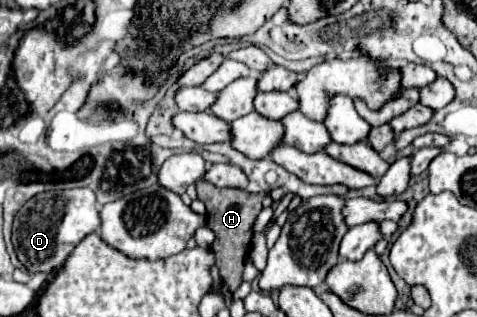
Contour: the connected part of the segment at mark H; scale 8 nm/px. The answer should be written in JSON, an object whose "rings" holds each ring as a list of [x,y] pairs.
{"rings":[[[206,180],[196,182],[196,192],[198,192],[198,198],[206,204],[206,210],[208,210],[206,224],[216,236],[210,248],[216,256],[216,266],[220,268],[220,278],[226,280],[226,284],[230,286],[232,292],[236,292],[236,288],[242,282],[242,270],[244,270],[244,262],[248,256],[250,240],[252,240],[252,224],[254,224],[258,212],[262,210],[262,204],[260,204],[262,194],[250,194],[240,188],[216,188]]]}

